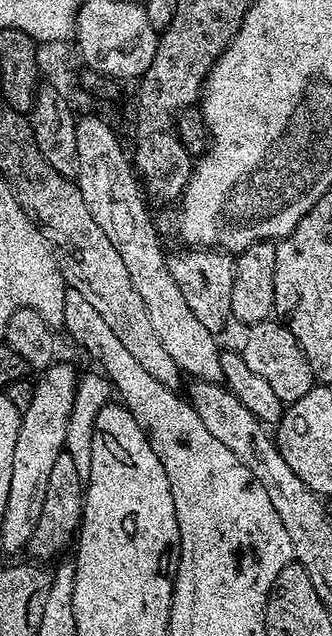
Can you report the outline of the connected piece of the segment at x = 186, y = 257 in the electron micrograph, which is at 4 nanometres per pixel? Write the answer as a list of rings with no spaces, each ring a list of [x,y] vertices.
[[[185,250],[168,257],[171,278],[179,285],[179,291],[191,306],[195,318],[199,318],[202,326],[207,326],[215,334],[221,334],[231,324],[231,290],[235,286],[234,257],[224,250]]]

